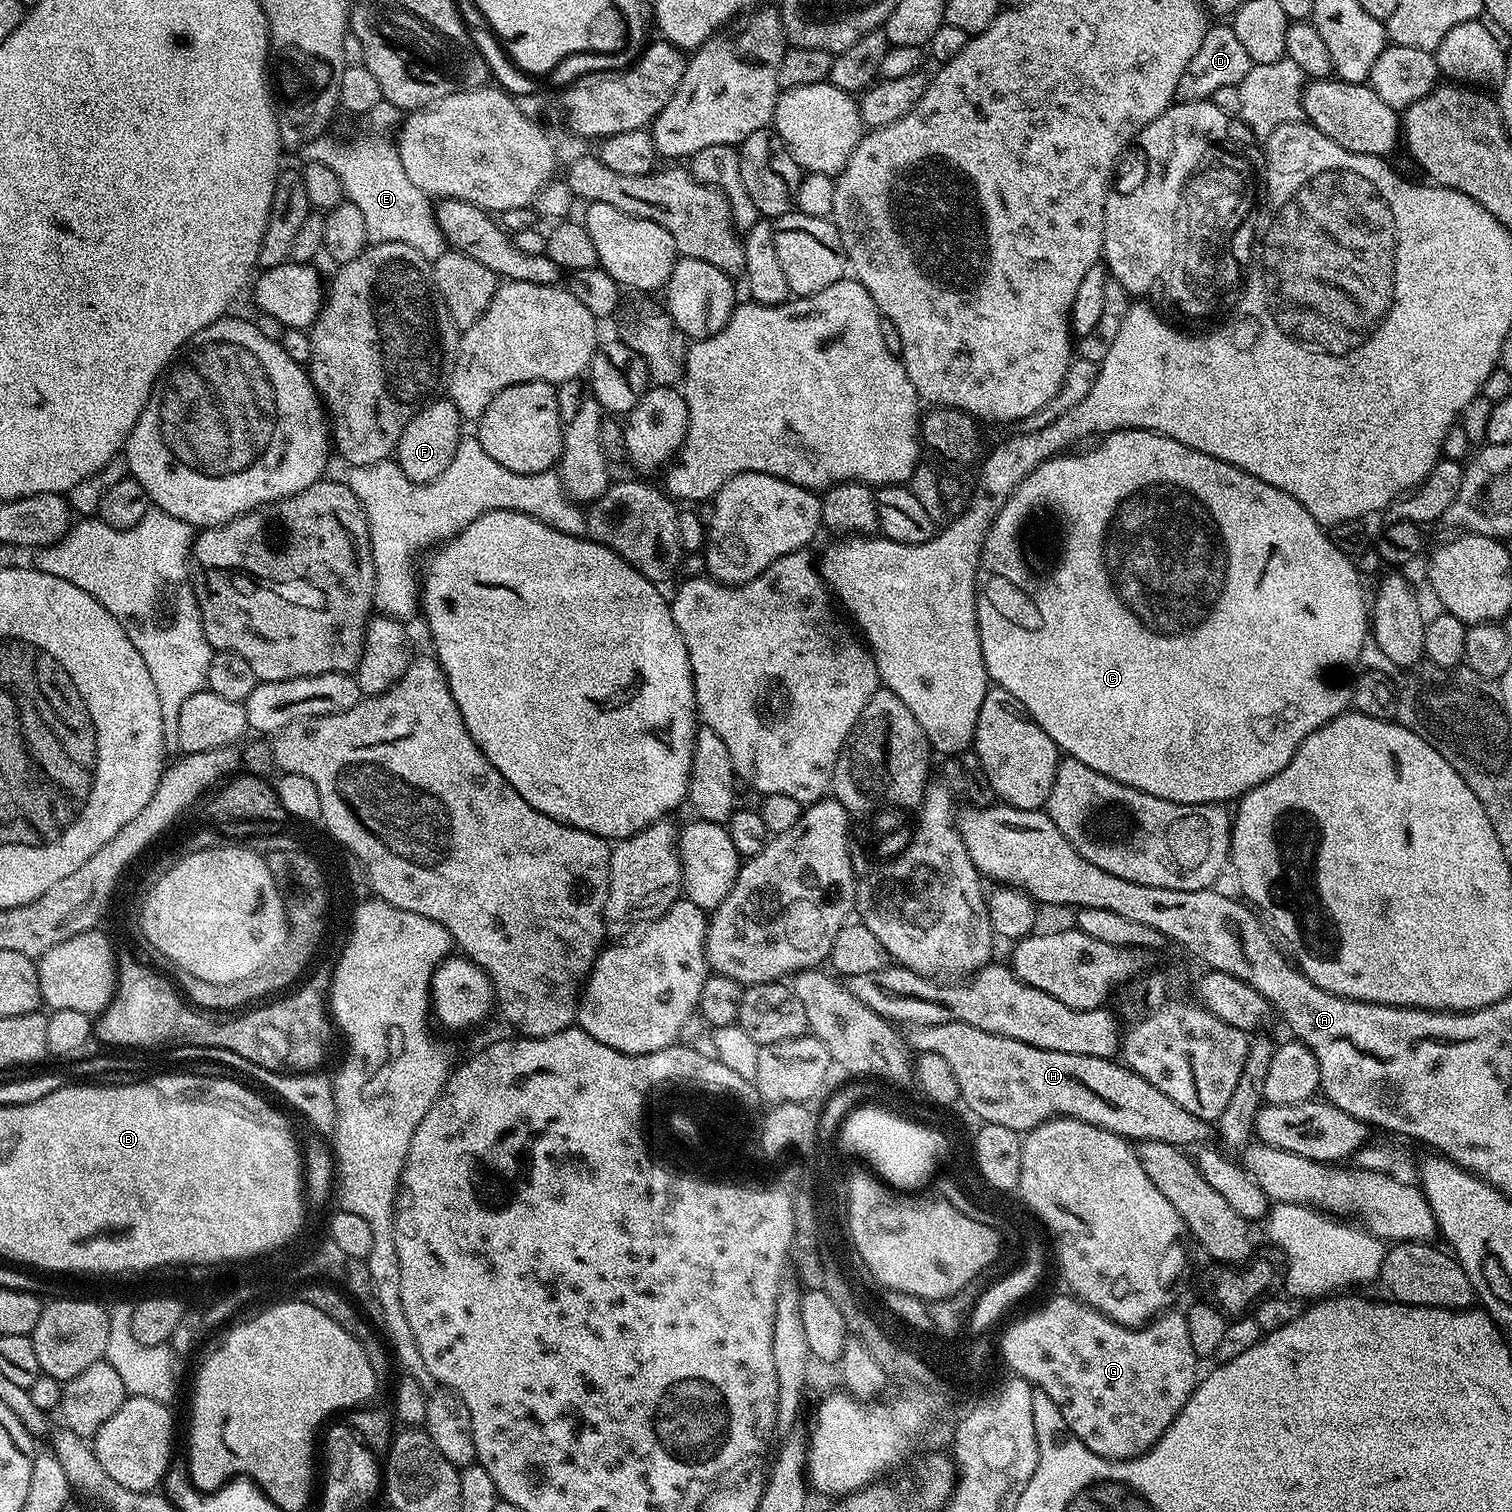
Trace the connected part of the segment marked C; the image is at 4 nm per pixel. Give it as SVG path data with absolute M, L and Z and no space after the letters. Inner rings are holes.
M1123 428L1121 432L1107 433L1100 442L1097 448L1092 448L1081 456L1057 454L1046 463L1040 464L1038 470L1034 470L1034 474L1030 474L1026 482L1018 486L1018 490L1014 490L1014 494L1006 502L1006 506L1002 506L998 518L988 531L980 555L980 574L976 586L976 625L980 631L980 645L989 681L995 687L1014 694L1014 698L1022 702L1032 721L1042 726L1046 734L1050 734L1050 738L1064 756L1073 756L1078 762L1090 766L1090 770L1106 774L1106 778L1114 778L1126 786L1179 804L1224 804L1229 802L1228 800L1239 801L1240 797L1254 786L1274 778L1274 774L1281 772L1291 762L1298 746L1305 738L1322 725L1329 724L1334 717L1349 707L1349 685L1336 680L1332 671L1354 663L1364 648L1364 639L1367 641L1370 636L1370 608L1366 600L1364 604L1364 588L1360 585L1362 577L1356 571L1353 557L1342 554L1342 550L1334 546L1331 535L1318 521L1293 496L1270 486L1270 482L1262 482L1262 478L1254 478L1254 474L1246 474L1230 462L1222 462L1218 458L1210 458L1210 454L1202 454L1190 446L1182 446L1182 442L1169 436L1162 436L1159 432L1147 432L1141 428Z

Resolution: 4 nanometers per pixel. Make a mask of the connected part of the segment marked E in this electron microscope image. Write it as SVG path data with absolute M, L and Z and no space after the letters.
M360 136L357 140L348 140L345 144L339 144L336 140L325 139L315 145L315 159L320 160L334 174L338 174L338 182L342 182L347 203L358 206L362 215L366 217L366 234L372 244L385 244L386 242L402 242L406 246L414 246L418 254L425 256L429 262L437 260L446 251L446 241L439 223L436 221L433 201L402 170L400 154L396 150L395 143L384 136Z

